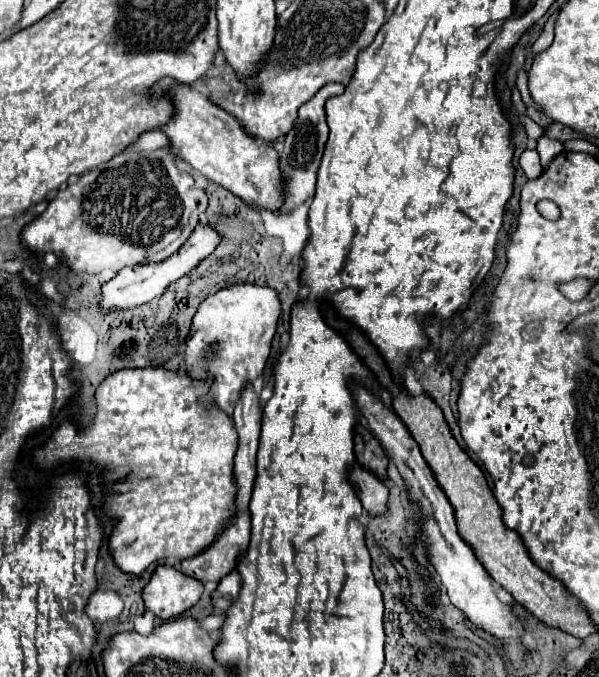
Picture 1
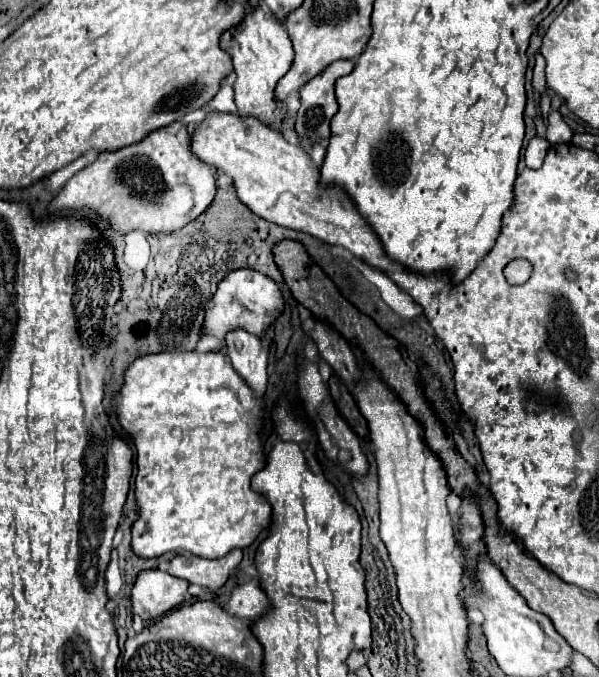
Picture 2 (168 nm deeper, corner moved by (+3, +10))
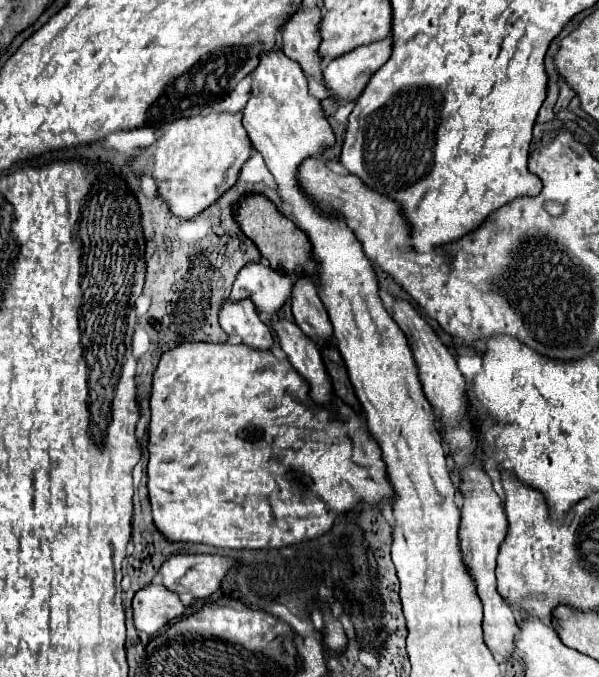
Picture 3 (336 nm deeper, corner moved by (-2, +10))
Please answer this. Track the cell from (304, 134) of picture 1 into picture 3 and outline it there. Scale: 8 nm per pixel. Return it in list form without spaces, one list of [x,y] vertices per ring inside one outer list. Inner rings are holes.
[[[386,37],[382,41],[374,41],[370,45],[362,45],[360,49],[348,51],[336,59],[332,59],[324,69],[324,81],[330,91],[334,91],[334,99],[358,99],[364,87],[368,85],[370,77],[390,59],[392,53],[392,37]]]

